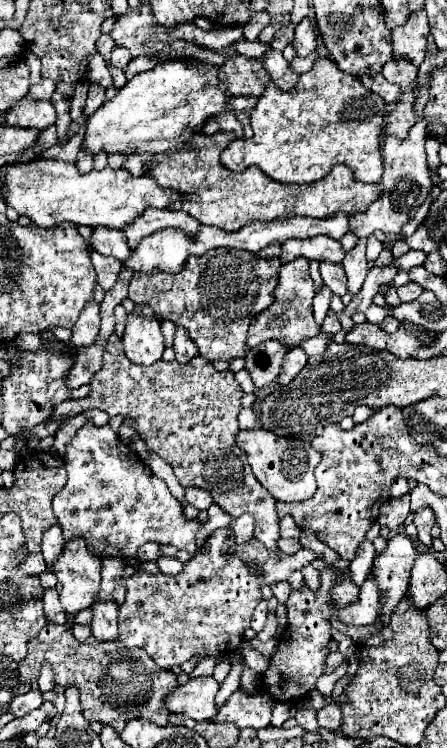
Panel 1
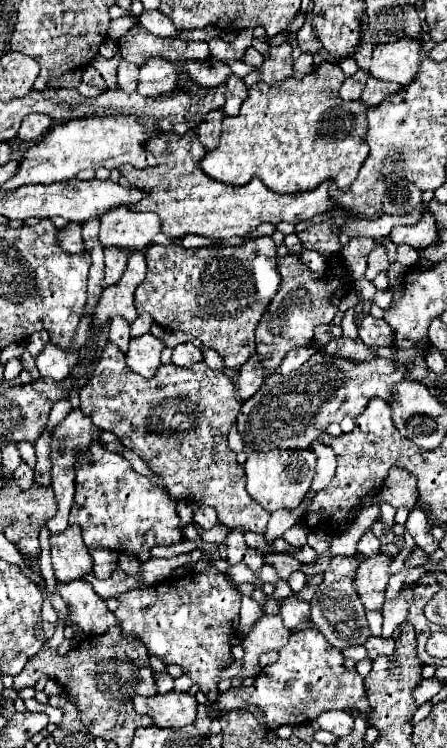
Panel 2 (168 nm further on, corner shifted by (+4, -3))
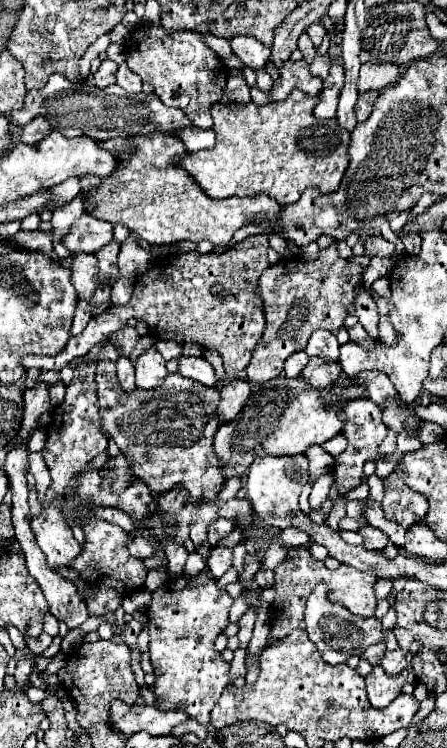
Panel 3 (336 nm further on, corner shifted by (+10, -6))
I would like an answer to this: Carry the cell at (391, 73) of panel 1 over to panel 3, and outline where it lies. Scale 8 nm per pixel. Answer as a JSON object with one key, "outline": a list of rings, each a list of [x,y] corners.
{"outline":[[[370,90],[370,92],[364,92],[364,94],[358,96],[358,102],[356,102],[356,118],[358,118],[358,122],[364,122],[372,114],[376,98],[378,98],[378,90]]]}

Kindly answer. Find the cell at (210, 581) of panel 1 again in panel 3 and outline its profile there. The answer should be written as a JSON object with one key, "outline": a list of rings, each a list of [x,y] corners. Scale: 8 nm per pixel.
{"outline":[[[206,578],[204,582],[192,584],[192,580],[186,582],[184,588],[174,588],[172,582],[164,582],[162,588],[158,588],[152,594],[152,602],[148,606],[148,630],[150,630],[150,658],[156,674],[156,682],[152,686],[156,696],[156,708],[160,710],[184,710],[188,718],[198,720],[200,724],[210,724],[210,710],[218,702],[224,688],[230,684],[228,670],[230,664],[222,660],[220,652],[214,650],[216,636],[228,626],[228,610],[230,610],[232,598],[226,594],[226,590],[218,588],[212,578]]]}

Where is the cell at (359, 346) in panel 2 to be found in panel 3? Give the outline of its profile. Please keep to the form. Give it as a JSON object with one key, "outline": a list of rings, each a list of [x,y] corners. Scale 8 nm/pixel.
{"outline":[[[310,358],[306,370],[302,370],[300,378],[308,386],[320,390],[320,388],[330,386],[330,382],[338,378],[338,374],[342,374],[342,366],[338,362],[324,362],[322,358]]]}

